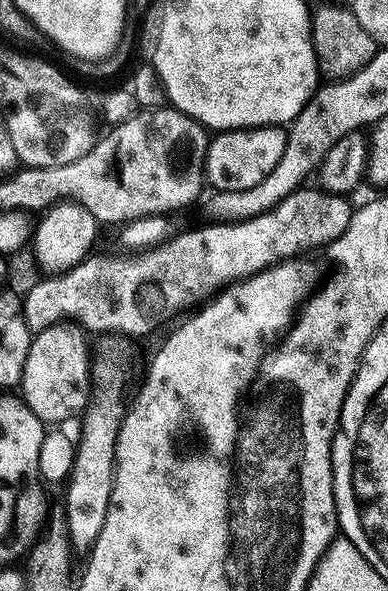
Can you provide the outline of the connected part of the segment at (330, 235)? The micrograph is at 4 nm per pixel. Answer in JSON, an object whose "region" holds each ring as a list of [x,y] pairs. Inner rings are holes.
{"region":[[[303,187],[295,193],[289,193],[283,201],[279,201],[275,209],[270,209],[264,215],[238,221],[235,225],[208,223],[204,225],[204,229],[192,229],[179,237],[171,236],[155,249],[147,249],[137,255],[87,256],[85,261],[75,265],[67,273],[35,280],[34,286],[22,297],[22,318],[34,335],[67,321],[77,322],[83,330],[91,329],[94,335],[111,331],[124,333],[135,339],[141,338],[141,333],[156,328],[161,321],[170,321],[177,313],[182,313],[193,305],[198,307],[209,302],[227,287],[245,281],[247,277],[255,277],[284,261],[293,261],[299,255],[309,254],[306,253],[309,249],[321,250],[342,237],[350,222],[352,205],[346,202],[345,196],[325,192],[318,187],[313,188]]]}

